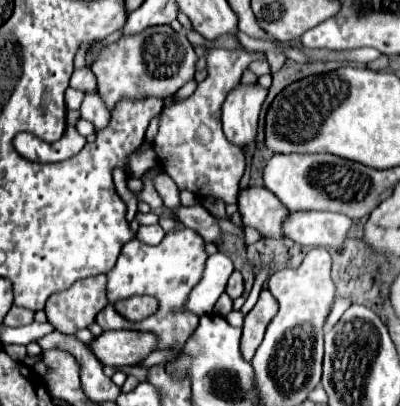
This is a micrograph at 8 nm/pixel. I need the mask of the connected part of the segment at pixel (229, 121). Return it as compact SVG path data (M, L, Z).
M237 83L229 91L227 101L221 107L221 121L223 133L231 143L247 145L249 141L255 141L259 111L265 97L267 89L259 83Z

